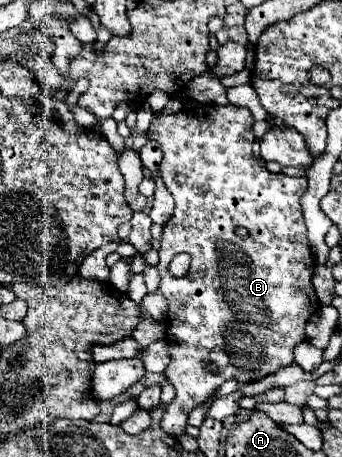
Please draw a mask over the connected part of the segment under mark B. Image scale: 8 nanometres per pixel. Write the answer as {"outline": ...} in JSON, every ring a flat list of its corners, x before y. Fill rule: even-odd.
{"outline":[[195,106,177,114,155,116,147,132,147,138,159,142,163,150,159,172,175,198,175,212,165,224,157,266,161,274,159,290,169,302,165,342,169,344,171,362,165,368,165,376,177,390,175,400,161,418,161,430,175,438,185,434,187,414,207,404,223,380,235,378,241,384,249,384,291,366,295,362,293,348,305,342,305,324,319,310,311,284,315,260,311,258,311,244,299,204,307,180,273,174,255,158,253,124,251,112,241,106],[239,226,249,232,247,238,237,236,235,230],[179,252,191,256,191,268,185,276,175,278,169,274,169,262],[207,360,217,364,219,374,201,368]]}

